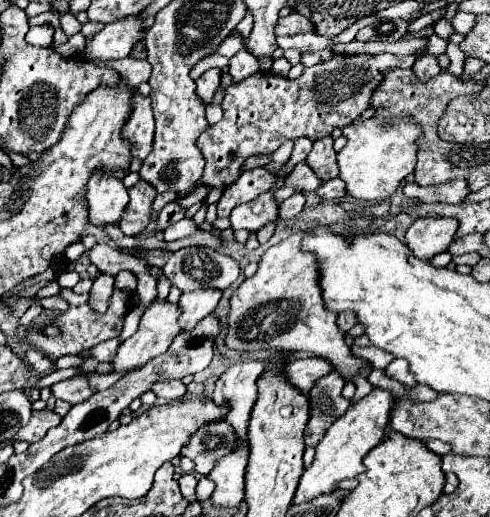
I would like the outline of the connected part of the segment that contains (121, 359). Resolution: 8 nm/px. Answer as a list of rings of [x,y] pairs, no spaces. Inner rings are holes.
[[[151,301],[151,305],[147,307],[147,311],[141,317],[141,323],[139,323],[137,333],[119,345],[115,357],[111,359],[113,373],[137,371],[137,369],[145,367],[151,359],[163,355],[167,351],[167,347],[171,345],[171,341],[179,335],[177,317],[179,317],[179,307],[177,305],[171,305],[167,301],[161,301],[161,303],[159,301]]]

